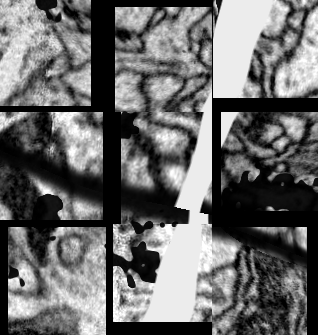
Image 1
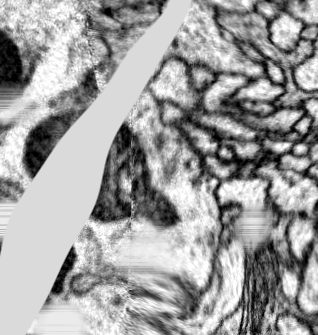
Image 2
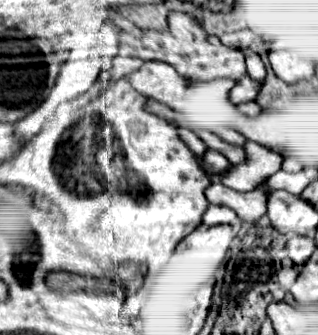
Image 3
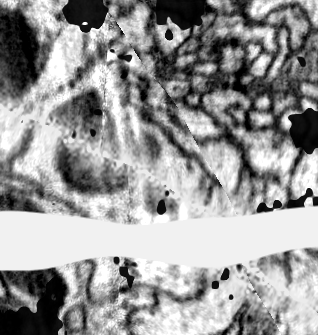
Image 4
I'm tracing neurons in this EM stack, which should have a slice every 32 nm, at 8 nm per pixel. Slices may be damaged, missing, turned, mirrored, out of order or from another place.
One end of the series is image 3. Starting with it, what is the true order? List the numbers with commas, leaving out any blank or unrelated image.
3, 2, 1, 4

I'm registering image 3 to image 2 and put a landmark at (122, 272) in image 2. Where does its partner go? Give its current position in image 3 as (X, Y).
(110, 275)

